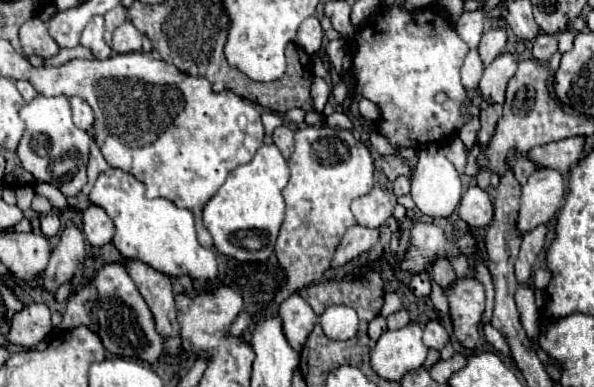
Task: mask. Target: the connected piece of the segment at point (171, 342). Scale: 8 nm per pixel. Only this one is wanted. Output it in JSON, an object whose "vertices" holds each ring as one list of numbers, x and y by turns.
{"vertices":[[126,259,126,271,148,303,158,331,166,337,166,351,180,351,180,325,176,321,176,301,172,293,170,277,154,271,138,259]]}

